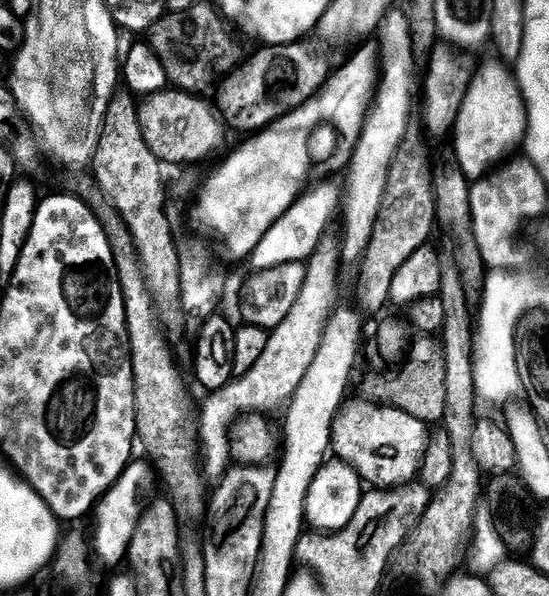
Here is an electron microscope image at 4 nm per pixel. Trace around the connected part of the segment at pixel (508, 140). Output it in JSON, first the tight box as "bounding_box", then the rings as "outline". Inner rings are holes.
{"bounding_box":[452,61,528,181],"outline":[[[494,61],[477,72],[468,86],[467,97],[452,132],[456,164],[470,181],[479,180],[503,162],[512,149],[523,144],[527,130],[528,112],[515,76],[507,66]]]}

